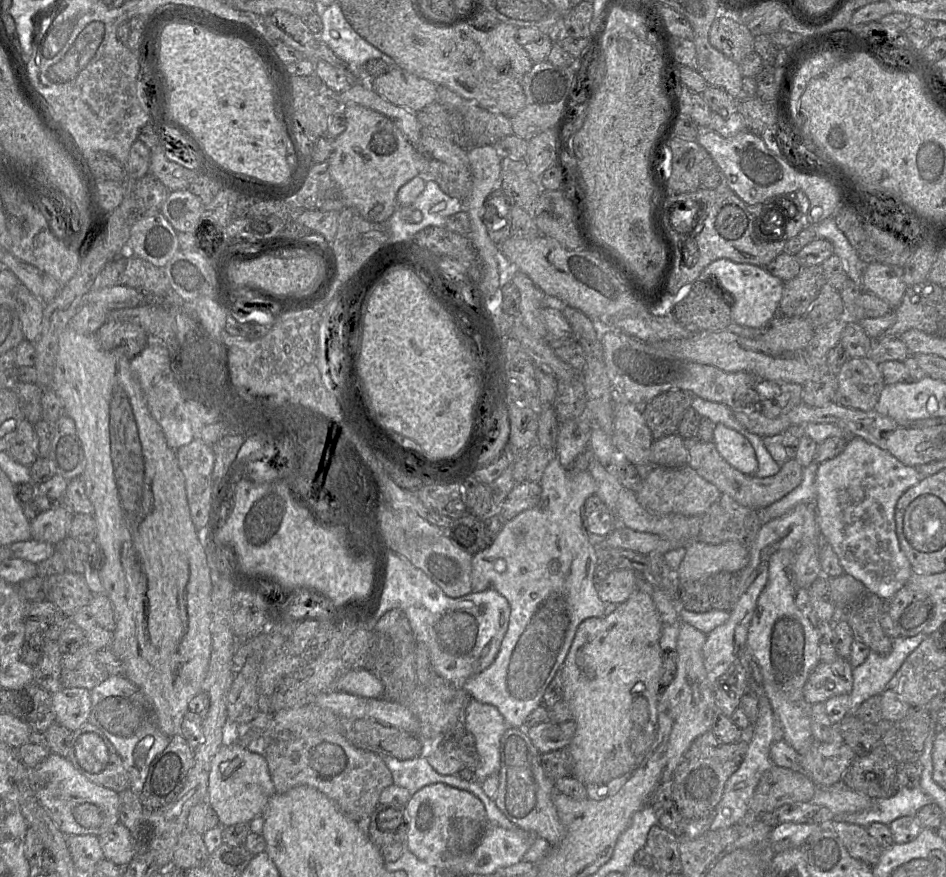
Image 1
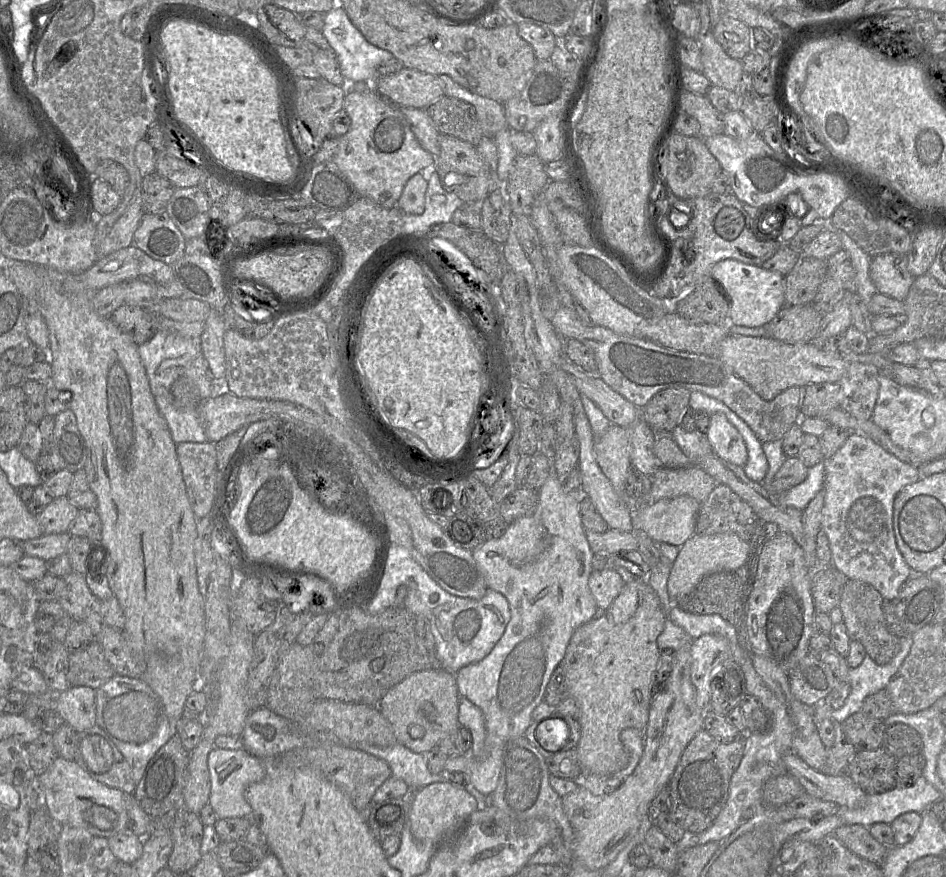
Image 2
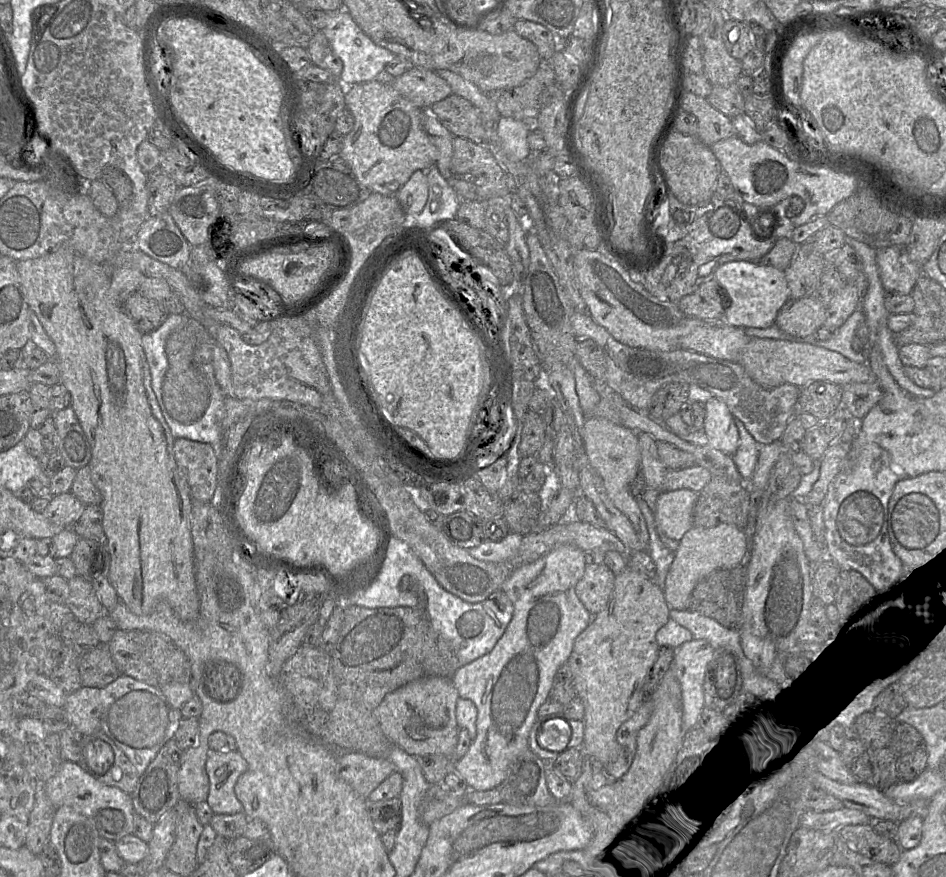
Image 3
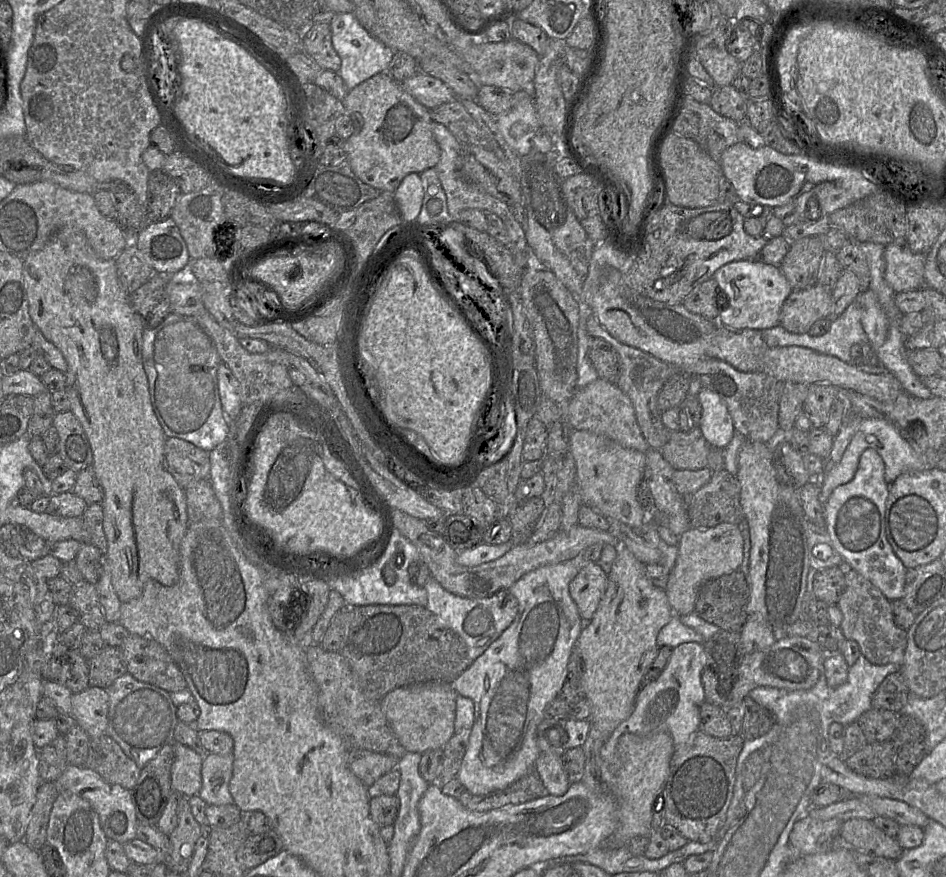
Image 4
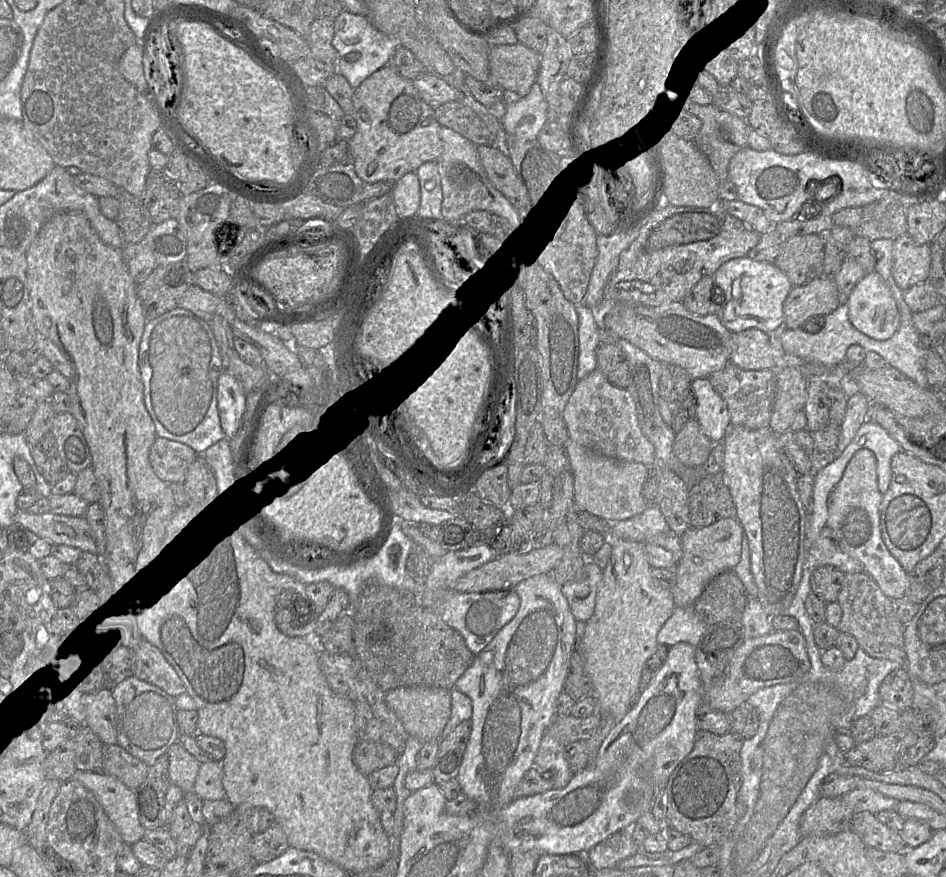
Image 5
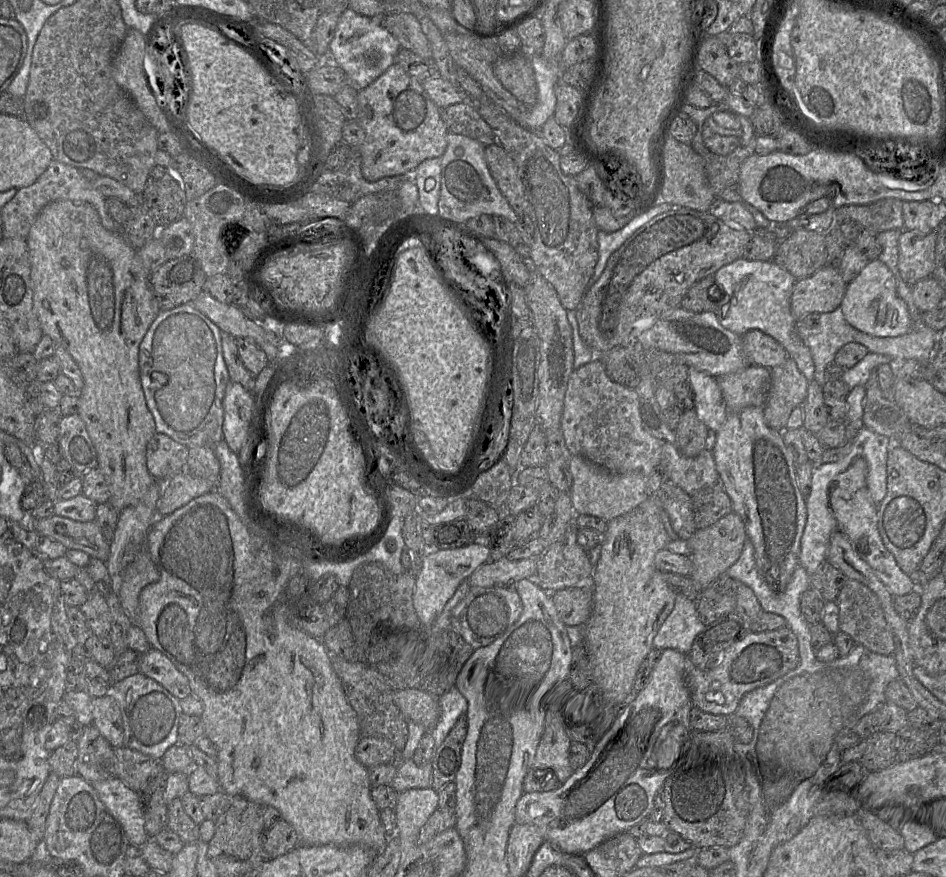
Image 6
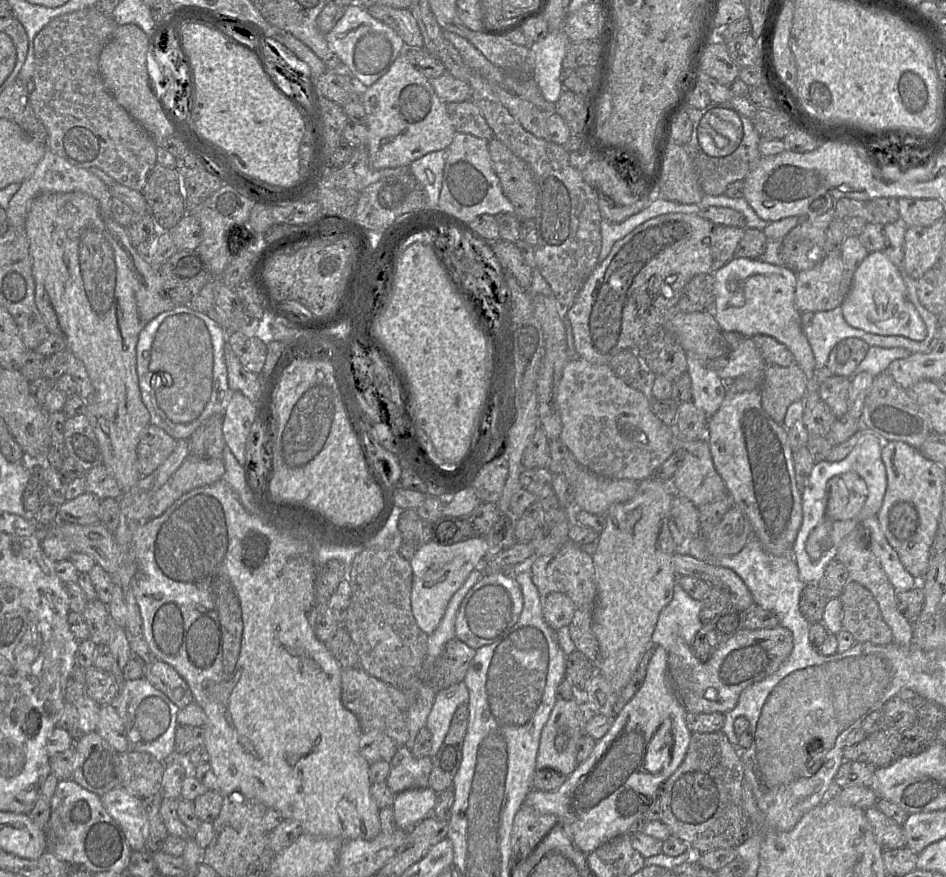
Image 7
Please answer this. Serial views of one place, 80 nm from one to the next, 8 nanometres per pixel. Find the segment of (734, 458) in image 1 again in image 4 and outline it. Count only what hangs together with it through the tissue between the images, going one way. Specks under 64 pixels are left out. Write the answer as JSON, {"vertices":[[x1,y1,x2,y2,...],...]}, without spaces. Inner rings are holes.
{"vertices":[[702,387,698,393,702,407,698,428,713,449,724,449,733,439,734,425,725,402,715,392]]}

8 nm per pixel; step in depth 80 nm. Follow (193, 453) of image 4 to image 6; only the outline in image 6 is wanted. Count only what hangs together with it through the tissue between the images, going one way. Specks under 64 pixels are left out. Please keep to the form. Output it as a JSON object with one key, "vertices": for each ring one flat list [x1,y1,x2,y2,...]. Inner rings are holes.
{"vertices":[[156,432,146,447,147,469,155,480,167,482,186,469,188,454,186,446]]}

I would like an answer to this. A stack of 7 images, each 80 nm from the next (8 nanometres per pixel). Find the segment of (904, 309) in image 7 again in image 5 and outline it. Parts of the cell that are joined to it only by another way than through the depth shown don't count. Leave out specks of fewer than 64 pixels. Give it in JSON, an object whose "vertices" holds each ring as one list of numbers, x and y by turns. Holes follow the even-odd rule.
{"vertices":[[876,272,867,273,847,298,848,317,852,325,868,337,883,341,890,339,900,325,900,314,889,285]]}

